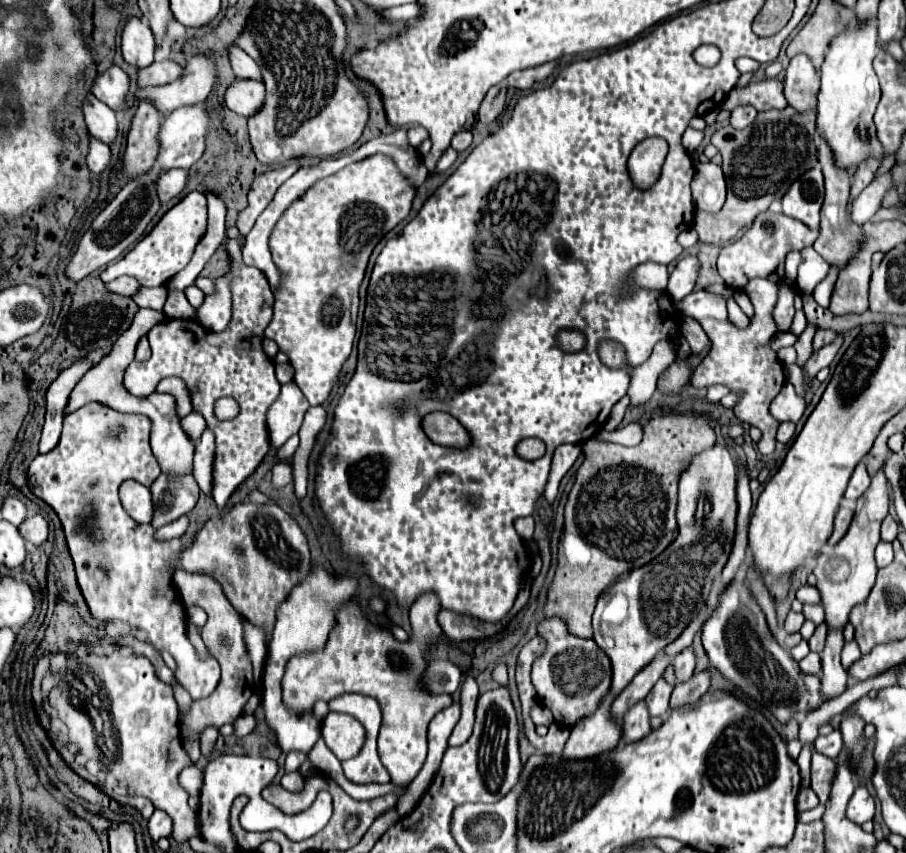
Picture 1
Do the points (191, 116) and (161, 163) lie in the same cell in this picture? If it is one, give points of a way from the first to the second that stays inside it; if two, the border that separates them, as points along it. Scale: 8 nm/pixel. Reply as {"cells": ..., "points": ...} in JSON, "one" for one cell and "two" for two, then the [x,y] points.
{"cells":"one","points":[[179,138]]}

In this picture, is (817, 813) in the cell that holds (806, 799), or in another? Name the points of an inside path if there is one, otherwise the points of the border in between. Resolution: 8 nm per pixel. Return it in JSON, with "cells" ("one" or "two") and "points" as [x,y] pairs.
{"cells":"two","points":[[798,813],[804,812],[806,810],[812,810],[815,807],[817,807],[819,803]]}

